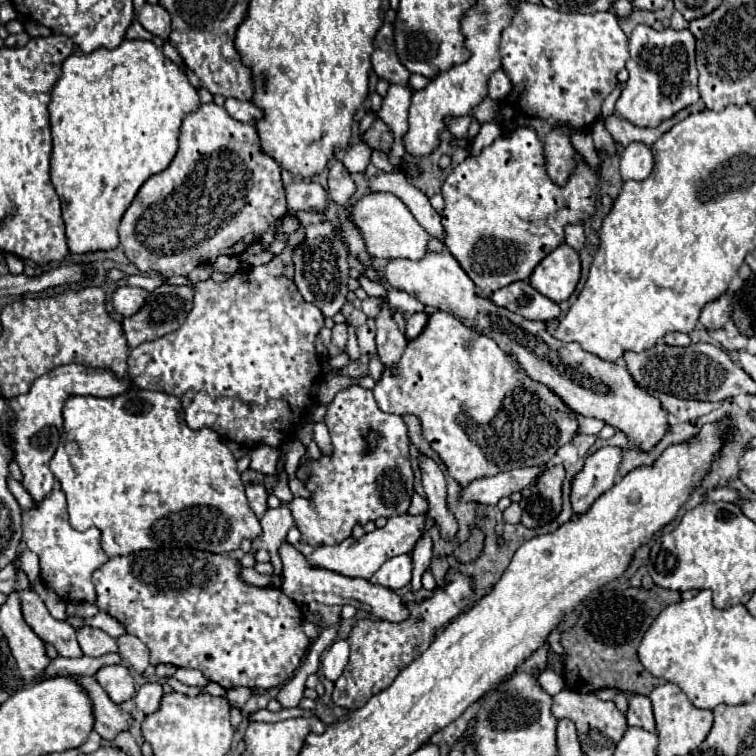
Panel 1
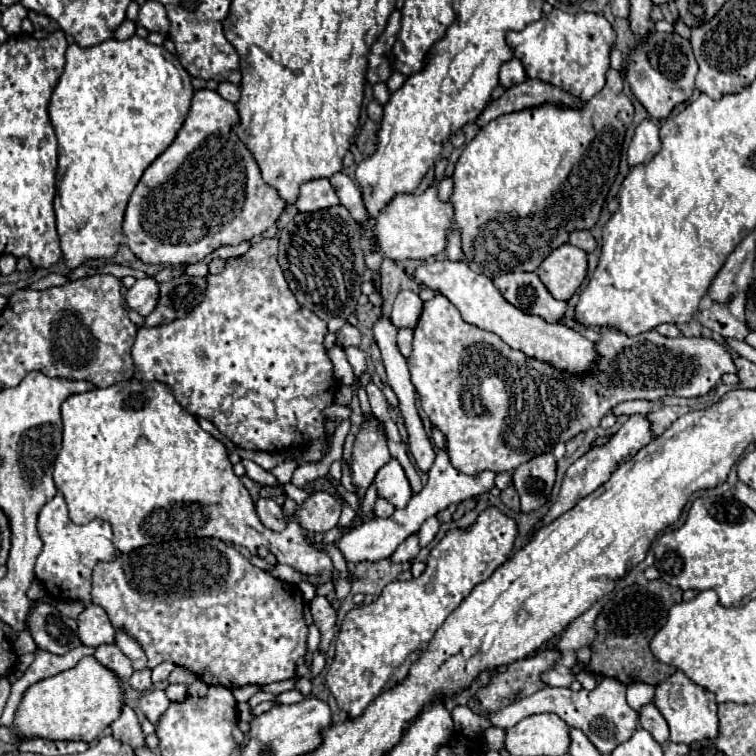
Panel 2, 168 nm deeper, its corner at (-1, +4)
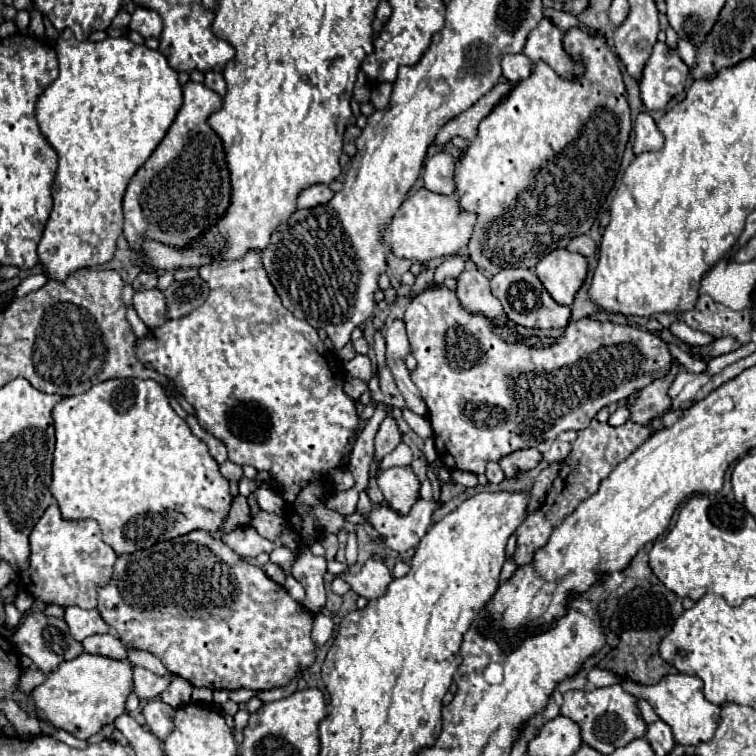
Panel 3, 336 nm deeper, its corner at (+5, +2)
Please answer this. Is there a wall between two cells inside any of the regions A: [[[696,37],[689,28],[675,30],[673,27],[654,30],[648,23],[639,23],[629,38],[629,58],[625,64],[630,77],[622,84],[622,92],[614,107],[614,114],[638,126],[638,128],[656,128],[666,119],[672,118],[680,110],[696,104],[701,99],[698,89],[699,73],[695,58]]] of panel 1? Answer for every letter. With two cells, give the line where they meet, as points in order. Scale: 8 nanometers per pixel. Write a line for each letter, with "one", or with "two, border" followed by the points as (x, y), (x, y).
A: one

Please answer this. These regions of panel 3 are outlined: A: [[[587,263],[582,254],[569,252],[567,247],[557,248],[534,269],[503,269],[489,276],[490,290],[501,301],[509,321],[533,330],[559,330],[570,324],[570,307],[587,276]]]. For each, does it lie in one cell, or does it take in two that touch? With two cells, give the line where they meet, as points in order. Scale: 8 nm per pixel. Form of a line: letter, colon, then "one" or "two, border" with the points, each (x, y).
A: two, border (534, 269), (534, 273), (544, 289), (558, 303), (569, 307)

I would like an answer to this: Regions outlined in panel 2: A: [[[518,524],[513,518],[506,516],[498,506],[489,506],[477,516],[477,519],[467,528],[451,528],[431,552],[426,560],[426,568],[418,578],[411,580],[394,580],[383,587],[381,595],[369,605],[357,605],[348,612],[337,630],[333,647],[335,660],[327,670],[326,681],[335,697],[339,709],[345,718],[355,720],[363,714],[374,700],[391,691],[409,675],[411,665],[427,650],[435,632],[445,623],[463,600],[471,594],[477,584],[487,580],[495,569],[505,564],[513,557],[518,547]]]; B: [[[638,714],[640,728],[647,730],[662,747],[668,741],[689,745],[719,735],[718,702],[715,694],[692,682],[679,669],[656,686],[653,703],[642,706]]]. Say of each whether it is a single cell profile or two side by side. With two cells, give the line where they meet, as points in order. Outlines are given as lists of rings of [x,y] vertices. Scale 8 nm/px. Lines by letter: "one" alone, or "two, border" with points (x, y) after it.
A: one
B: two, border (654, 703), (668, 726), (669, 740)

